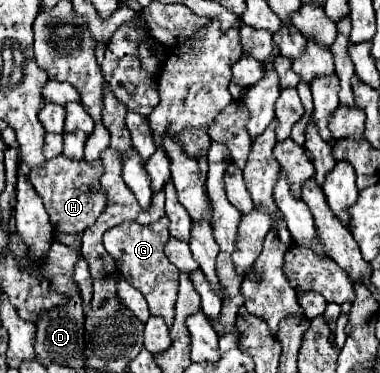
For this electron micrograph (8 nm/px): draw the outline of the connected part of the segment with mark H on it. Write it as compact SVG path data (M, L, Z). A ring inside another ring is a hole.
M58 155L46 161L44 167L36 167L30 171L28 175L30 183L34 185L36 193L42 197L50 221L58 231L84 233L90 225L94 225L106 203L106 197L100 189L102 171L104 171L102 161L94 161L94 165L90 165L86 161L66 159L64 155Z

